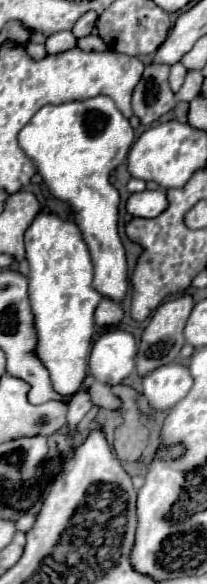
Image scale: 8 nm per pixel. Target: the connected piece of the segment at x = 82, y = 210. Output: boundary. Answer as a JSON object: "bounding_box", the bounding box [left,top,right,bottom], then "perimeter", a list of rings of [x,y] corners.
{"bounding_box":[18,96,134,302],"perimeter":[[[110,96],[42,106],[18,134],[20,148],[36,164],[52,196],[68,202],[76,212],[74,224],[80,228],[94,264],[92,286],[116,302],[122,302],[126,294],[128,270],[124,246],[118,236],[120,194],[108,178],[128,156],[132,142],[134,130]]]}

